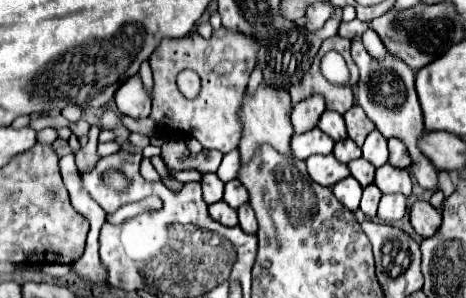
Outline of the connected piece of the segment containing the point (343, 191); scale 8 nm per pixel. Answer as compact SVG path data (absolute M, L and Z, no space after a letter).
M347 176L345 180L339 180L333 186L333 194L335 198L349 210L357 210L359 208L359 200L361 200L361 186L357 184L357 180L353 180L351 176Z

